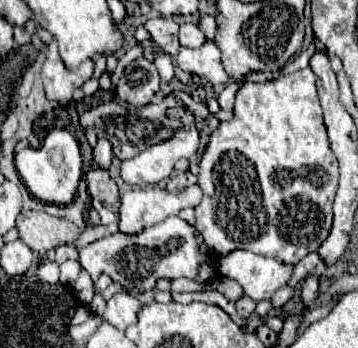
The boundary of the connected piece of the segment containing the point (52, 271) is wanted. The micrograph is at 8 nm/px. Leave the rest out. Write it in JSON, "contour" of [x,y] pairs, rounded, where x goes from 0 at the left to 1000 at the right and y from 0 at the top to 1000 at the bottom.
{"contour":[[[140,753],[140,759],[117,759],[117,764],[95,764],[106,770],[106,805],[101,810],[134,810],[134,816],[156,816],[162,810],[162,759]]]}

